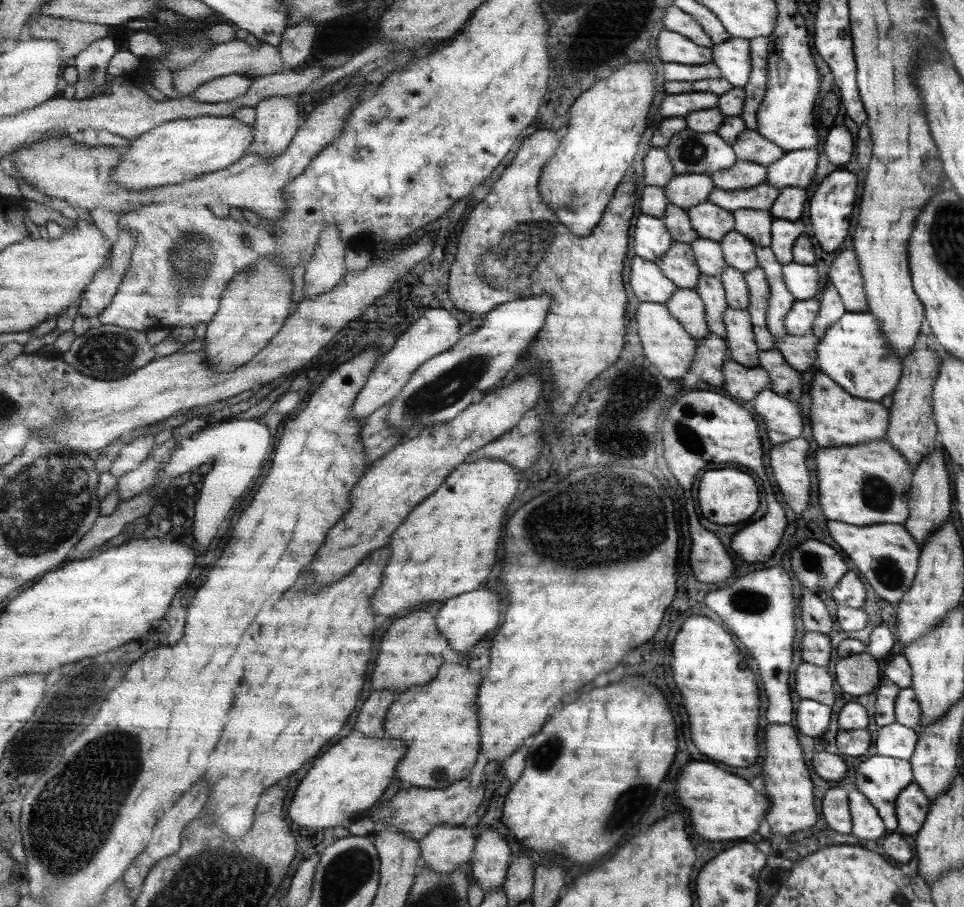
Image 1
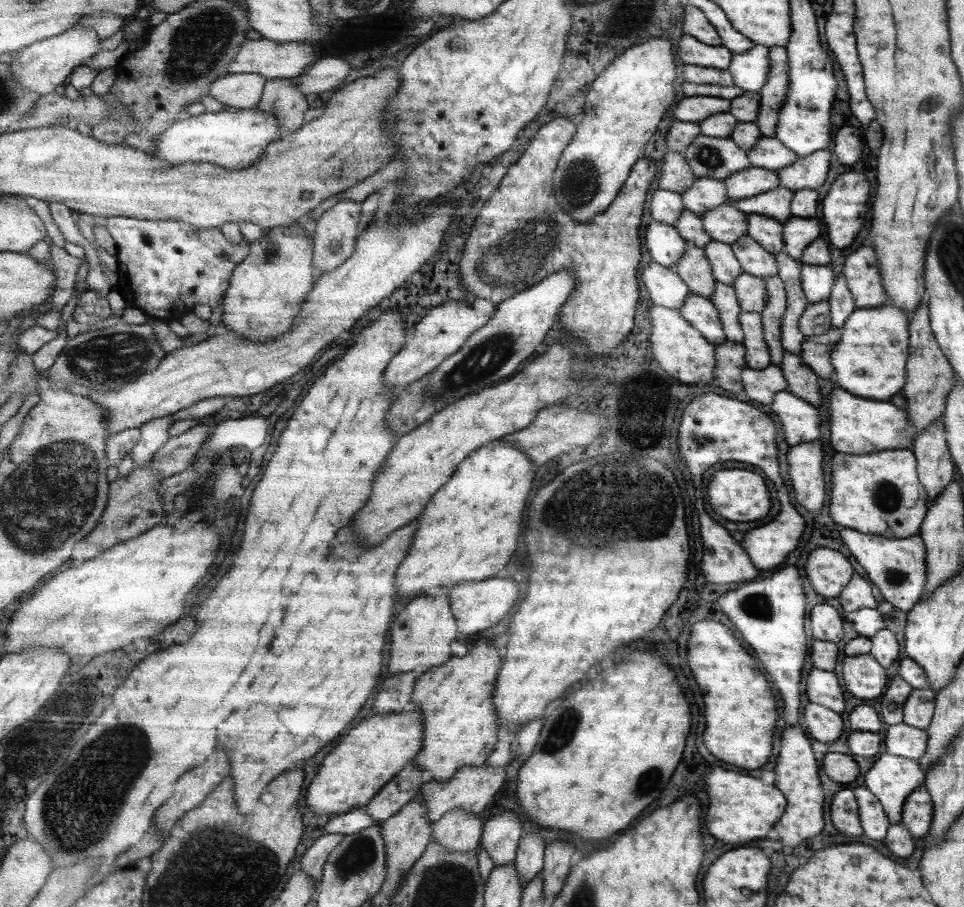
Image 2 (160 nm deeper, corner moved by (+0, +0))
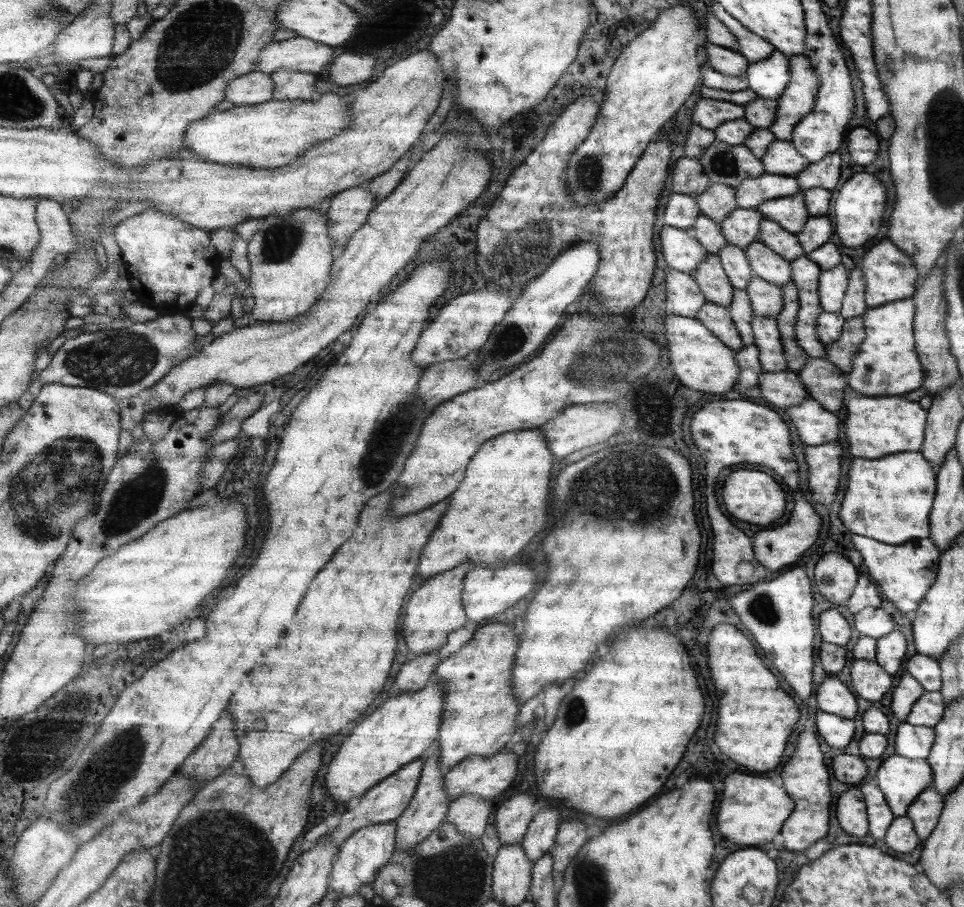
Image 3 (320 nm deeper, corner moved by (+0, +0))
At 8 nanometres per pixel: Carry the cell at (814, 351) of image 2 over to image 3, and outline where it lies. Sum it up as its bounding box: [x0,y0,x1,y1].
[825,317,864,374]

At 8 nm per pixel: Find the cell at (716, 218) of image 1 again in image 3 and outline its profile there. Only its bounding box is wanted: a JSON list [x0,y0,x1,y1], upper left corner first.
[720,207,763,249]

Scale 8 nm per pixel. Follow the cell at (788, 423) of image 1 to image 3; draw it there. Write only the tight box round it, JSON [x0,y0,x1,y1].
[785,398,839,446]

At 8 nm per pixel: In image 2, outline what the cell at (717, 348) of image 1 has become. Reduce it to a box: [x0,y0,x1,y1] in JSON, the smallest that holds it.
[713,340,746,394]

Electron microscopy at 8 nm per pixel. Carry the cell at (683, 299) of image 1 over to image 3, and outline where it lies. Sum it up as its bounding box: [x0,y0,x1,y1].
[696,301,744,352]

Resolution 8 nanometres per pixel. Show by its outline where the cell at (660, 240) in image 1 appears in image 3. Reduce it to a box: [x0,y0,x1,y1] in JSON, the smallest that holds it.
[659,225,708,275]

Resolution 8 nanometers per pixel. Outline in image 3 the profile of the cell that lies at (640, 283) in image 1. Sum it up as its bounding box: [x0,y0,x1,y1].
[665,268,706,318]

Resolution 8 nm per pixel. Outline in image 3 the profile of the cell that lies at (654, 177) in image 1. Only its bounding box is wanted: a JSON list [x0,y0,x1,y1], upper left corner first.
[671,156,710,196]

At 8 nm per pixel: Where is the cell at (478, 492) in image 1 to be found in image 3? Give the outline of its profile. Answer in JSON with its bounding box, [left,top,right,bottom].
[417,428,553,578]

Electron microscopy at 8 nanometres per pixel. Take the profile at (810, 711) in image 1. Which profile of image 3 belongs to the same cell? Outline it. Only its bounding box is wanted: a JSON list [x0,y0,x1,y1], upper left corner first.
[817,712,853,749]

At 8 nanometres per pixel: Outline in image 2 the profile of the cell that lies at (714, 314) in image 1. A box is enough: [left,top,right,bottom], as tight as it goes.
[711,282,743,343]

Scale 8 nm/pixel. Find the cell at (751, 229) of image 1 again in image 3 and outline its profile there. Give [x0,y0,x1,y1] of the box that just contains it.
[759,217,805,264]

